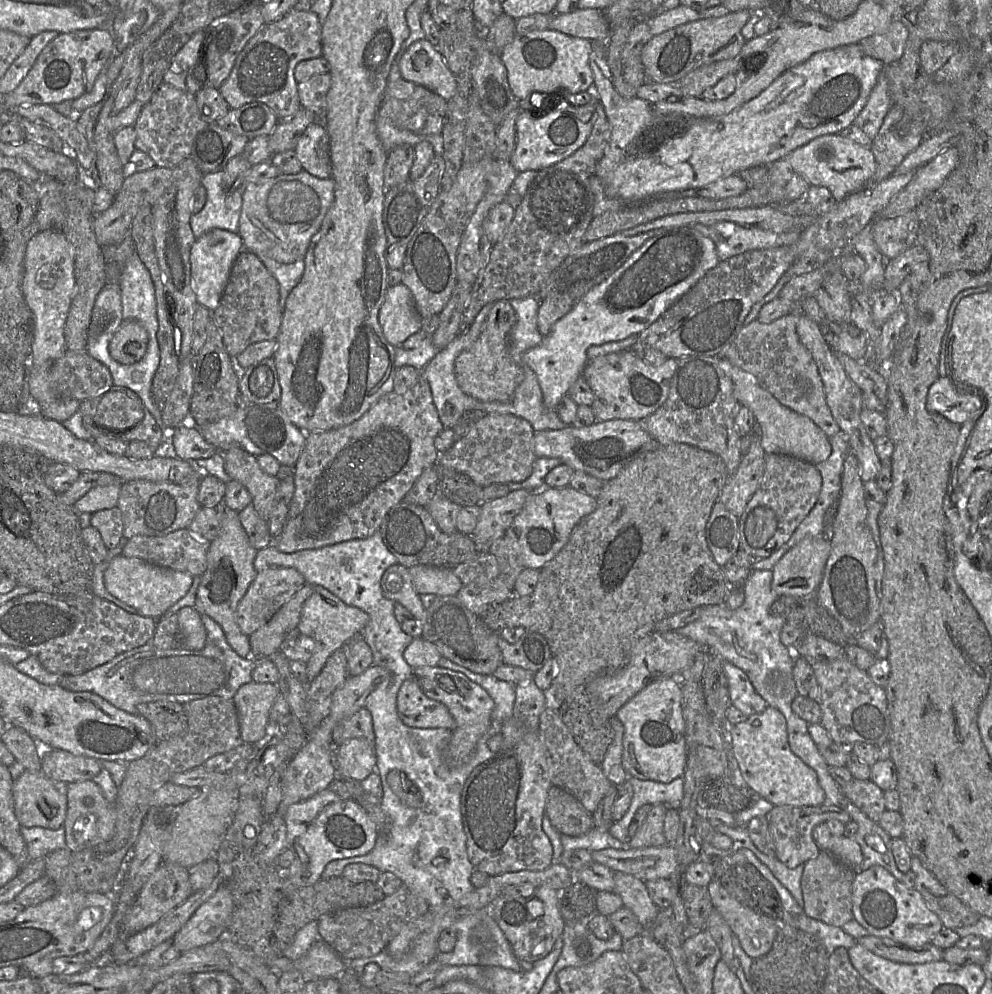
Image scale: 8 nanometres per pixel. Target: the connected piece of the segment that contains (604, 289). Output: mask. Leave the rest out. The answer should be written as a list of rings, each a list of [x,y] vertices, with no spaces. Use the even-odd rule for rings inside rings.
[[[674,228],[647,240],[615,272],[592,287],[567,314],[556,321],[539,345],[522,354],[521,363],[528,366],[537,377],[544,405],[555,410],[562,397],[568,394],[571,385],[580,376],[583,377],[590,346],[623,340],[632,335],[638,337],[718,263],[712,240],[693,228]]]

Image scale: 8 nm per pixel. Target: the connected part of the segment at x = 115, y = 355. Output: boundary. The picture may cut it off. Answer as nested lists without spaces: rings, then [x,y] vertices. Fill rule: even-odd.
[[[123,319],[109,344],[110,356],[120,364],[138,362],[146,353],[148,333],[136,320]]]

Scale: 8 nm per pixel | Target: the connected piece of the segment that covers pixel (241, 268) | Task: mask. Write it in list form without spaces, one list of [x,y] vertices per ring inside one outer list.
[[[242,250],[231,268],[219,306],[212,311],[213,321],[221,331],[224,349],[230,357],[238,356],[253,343],[276,339],[282,318],[279,297],[277,280],[255,254]]]

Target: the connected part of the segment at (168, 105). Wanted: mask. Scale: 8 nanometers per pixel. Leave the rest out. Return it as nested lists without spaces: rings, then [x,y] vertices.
[[[163,82],[133,125],[137,134],[134,146],[148,154],[155,167],[173,168],[190,157],[195,138],[208,125],[201,117],[194,94]]]

